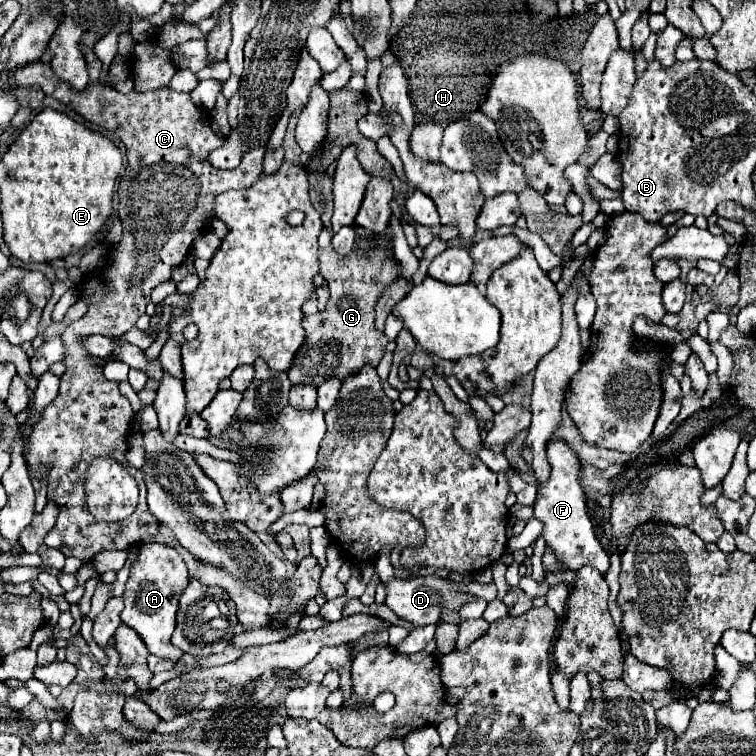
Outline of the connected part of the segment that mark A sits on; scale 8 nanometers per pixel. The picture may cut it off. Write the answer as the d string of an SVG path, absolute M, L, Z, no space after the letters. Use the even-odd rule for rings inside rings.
M142 543L138 547L136 561L130 565L130 577L124 589L124 611L120 613L120 617L128 627L140 633L152 655L172 661L178 661L182 657L182 651L170 643L170 637L176 625L180 593L184 593L188 583L188 569L176 549L160 543Z

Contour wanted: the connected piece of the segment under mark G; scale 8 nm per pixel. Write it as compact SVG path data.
M322 229L318 237L318 257L320 257L320 275L326 279L330 289L328 305L322 313L302 319L306 331L306 343L294 355L294 367L288 369L292 385L322 385L330 377L346 381L348 375L358 373L364 365L378 367L378 361L386 353L388 337L376 329L374 309L384 291L398 279L398 263L390 257L386 247L376 249L358 249L348 255L338 255L332 247L332 235Z

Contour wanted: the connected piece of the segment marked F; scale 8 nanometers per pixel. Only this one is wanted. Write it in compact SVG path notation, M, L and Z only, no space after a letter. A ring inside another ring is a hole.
M550 439L546 453L552 473L548 483L540 491L538 501L534 503L534 517L538 517L544 523L542 535L546 543L554 549L558 561L562 561L566 567L576 571L582 565L590 565L592 569L598 569L602 575L606 575L610 567L610 559L594 535L594 527L586 511L586 497L580 485L580 471L584 463L578 459L574 449L562 439Z

